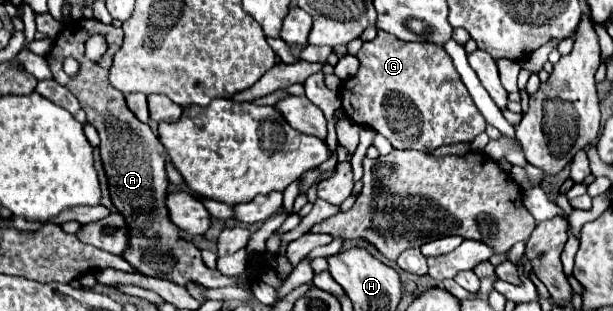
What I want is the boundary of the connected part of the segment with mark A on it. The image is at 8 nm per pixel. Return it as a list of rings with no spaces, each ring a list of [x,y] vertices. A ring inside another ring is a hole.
[[[79,19],[71,21],[71,35],[65,35],[65,39],[59,39],[59,45],[53,45],[51,51],[45,55],[49,69],[53,73],[53,79],[67,87],[81,103],[83,111],[87,113],[89,123],[97,129],[101,137],[101,161],[103,169],[107,173],[109,181],[109,193],[111,201],[117,209],[119,215],[123,215],[127,231],[129,231],[129,245],[127,253],[123,253],[123,259],[139,273],[145,277],[157,277],[157,279],[167,279],[175,285],[203,285],[203,287],[225,287],[225,285],[235,285],[237,277],[223,277],[217,269],[207,269],[201,261],[199,249],[183,241],[179,235],[179,229],[171,223],[169,211],[165,205],[167,199],[167,153],[161,141],[153,135],[149,125],[141,123],[125,105],[123,93],[119,93],[111,83],[107,81],[107,73],[111,67],[111,61],[115,53],[119,51],[123,41],[123,29],[115,29],[113,25],[105,25],[97,19]],[[93,33],[103,33],[107,37],[109,49],[99,61],[89,61],[85,57],[85,41]],[[65,57],[75,57],[81,63],[81,71],[77,77],[69,77],[63,71],[63,59]]]

